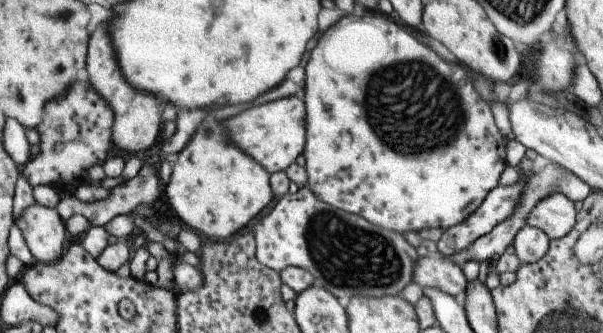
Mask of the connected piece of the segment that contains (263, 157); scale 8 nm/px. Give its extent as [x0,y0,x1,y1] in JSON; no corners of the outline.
[221,97,306,174]

